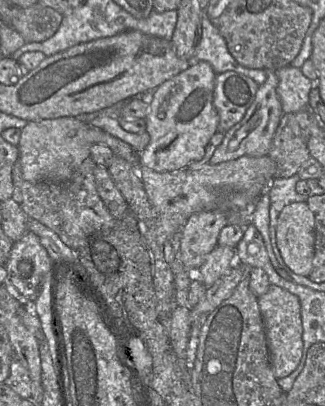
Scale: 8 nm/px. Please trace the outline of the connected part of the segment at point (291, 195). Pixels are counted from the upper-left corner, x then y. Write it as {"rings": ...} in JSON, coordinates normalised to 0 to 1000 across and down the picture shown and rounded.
{"rings":[[[911,431],[892,438],[843,441],[828,468],[828,552],[852,554],[852,539],[868,515],[895,502],[942,498],[948,485],[935,485],[911,473],[908,458],[923,438]]]}

